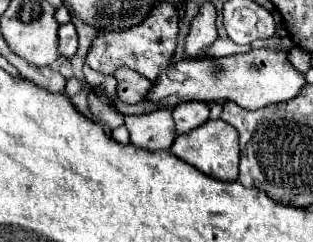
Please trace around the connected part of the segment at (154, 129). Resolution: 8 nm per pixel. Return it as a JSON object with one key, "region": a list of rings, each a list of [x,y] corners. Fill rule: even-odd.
{"region":[[[168,107],[156,109],[148,115],[126,115],[126,127],[130,131],[130,141],[148,151],[170,149],[176,139],[172,109]]]}

